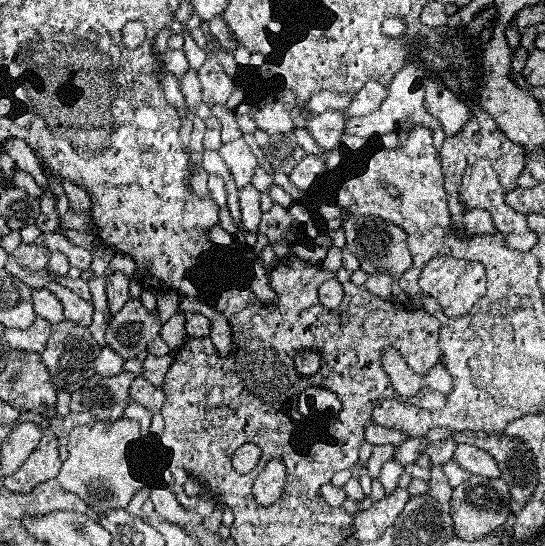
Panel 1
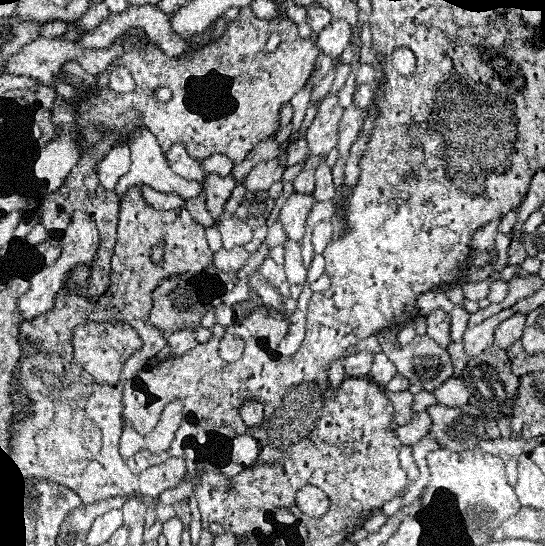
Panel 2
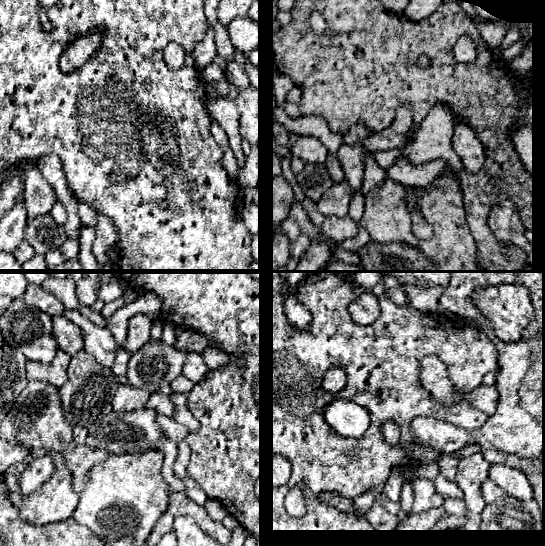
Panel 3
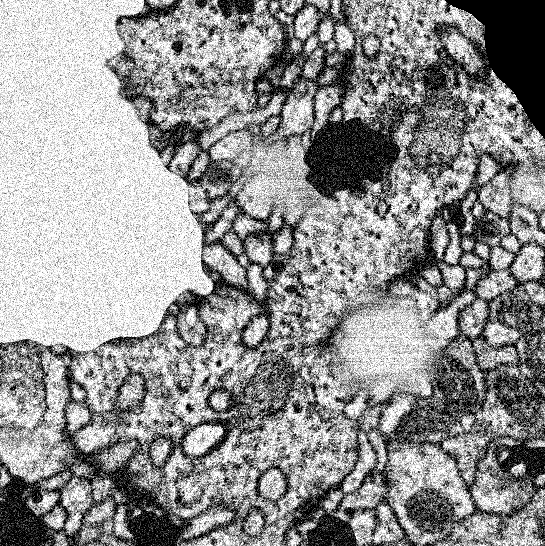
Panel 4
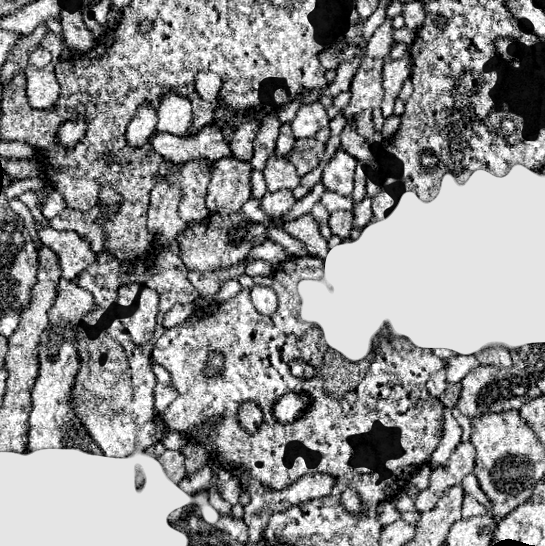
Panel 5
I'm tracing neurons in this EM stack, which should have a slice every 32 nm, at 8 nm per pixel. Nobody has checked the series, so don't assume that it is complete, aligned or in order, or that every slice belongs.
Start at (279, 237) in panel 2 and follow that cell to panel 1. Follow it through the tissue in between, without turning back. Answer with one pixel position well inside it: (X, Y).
(261, 181)

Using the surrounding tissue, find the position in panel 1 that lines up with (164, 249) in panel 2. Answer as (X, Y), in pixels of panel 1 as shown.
(389, 191)

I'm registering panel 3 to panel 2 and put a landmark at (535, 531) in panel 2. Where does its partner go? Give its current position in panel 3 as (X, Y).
(57, 542)

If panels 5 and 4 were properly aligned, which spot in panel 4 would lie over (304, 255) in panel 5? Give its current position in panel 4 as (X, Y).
(224, 284)

